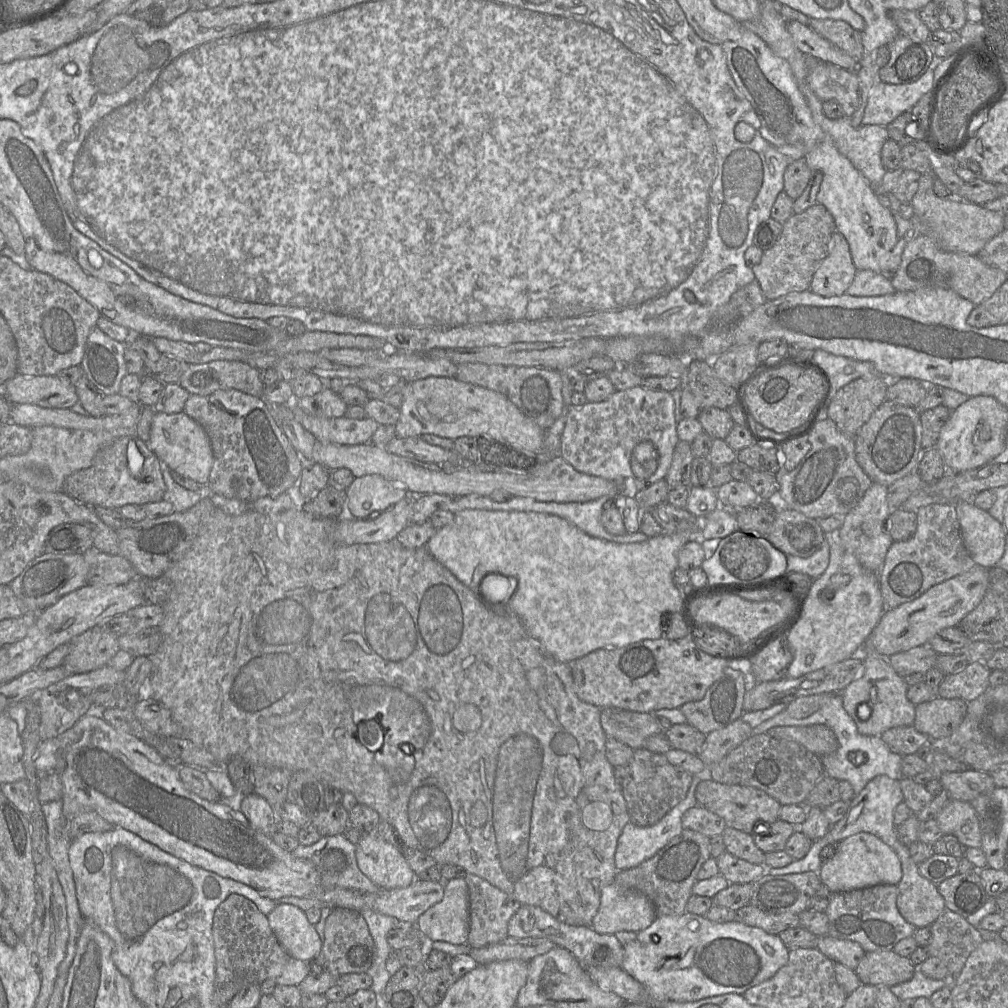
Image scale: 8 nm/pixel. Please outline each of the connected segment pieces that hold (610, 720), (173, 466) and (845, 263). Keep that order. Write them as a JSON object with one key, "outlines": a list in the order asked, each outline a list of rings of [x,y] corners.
{"outlines":[[[[601,708],[600,723],[607,738],[622,742],[633,750],[643,748],[649,736],[665,734],[648,712]]],[[[184,411],[176,414],[155,412],[148,445],[171,472],[207,484],[214,462],[211,442],[204,428]]],[[[835,231],[827,256],[813,274],[810,290],[823,297],[840,296],[851,285],[856,272],[847,240]]]]}

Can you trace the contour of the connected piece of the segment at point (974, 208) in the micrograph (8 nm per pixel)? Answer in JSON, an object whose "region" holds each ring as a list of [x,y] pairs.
{"region":[[[933,172],[921,174],[918,190],[911,201],[914,214],[923,225],[923,235],[931,237],[942,250],[977,255],[990,239],[1005,229],[1005,216],[1001,211],[956,197],[937,197],[933,190],[935,178]]]}

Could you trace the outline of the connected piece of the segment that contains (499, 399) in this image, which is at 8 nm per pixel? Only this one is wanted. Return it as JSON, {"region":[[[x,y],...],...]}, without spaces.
{"region":[[[430,376],[424,379],[408,382],[406,384],[404,390],[404,399],[402,402],[400,410],[400,417],[398,422],[395,424],[395,432],[396,438],[408,438],[414,436],[422,436],[424,434],[435,434],[437,436],[451,438],[453,440],[462,437],[462,436],[470,436],[470,437],[478,437],[480,435],[492,437],[506,445],[513,447],[516,450],[520,450],[522,452],[533,452],[533,453],[542,453],[543,456],[543,440],[544,440],[544,431],[535,421],[526,416],[512,401],[510,401],[507,397],[498,393],[492,389],[487,389],[480,385],[475,385],[467,382],[463,382],[458,380],[456,377],[436,377]]]}

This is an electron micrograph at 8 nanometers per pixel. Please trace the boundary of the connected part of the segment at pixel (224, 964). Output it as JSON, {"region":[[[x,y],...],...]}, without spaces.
{"region":[[[231,893],[214,913],[213,939],[216,957],[214,1000],[228,1006],[243,988],[273,979],[280,985],[300,984],[310,973],[308,962],[293,958],[279,944],[270,927],[267,915],[247,897]]]}

